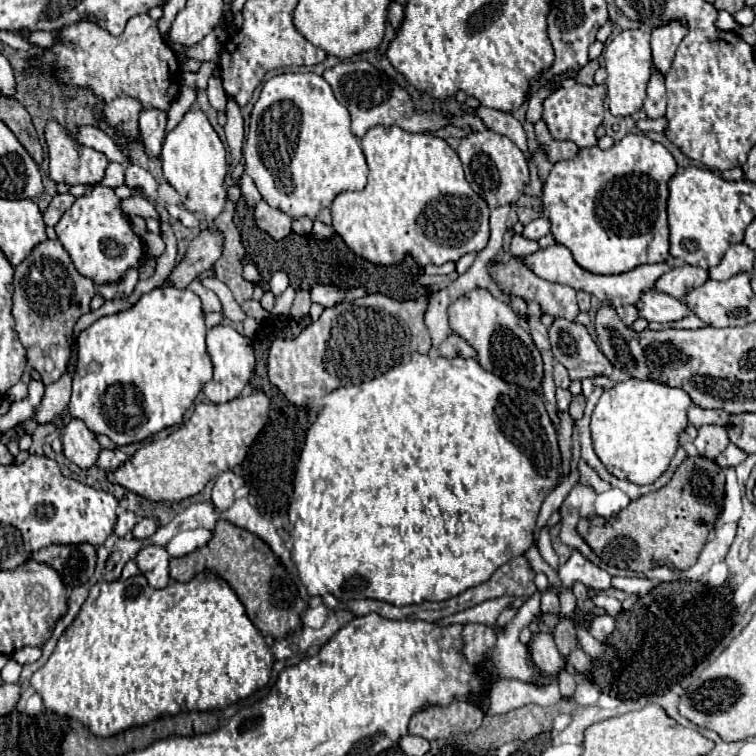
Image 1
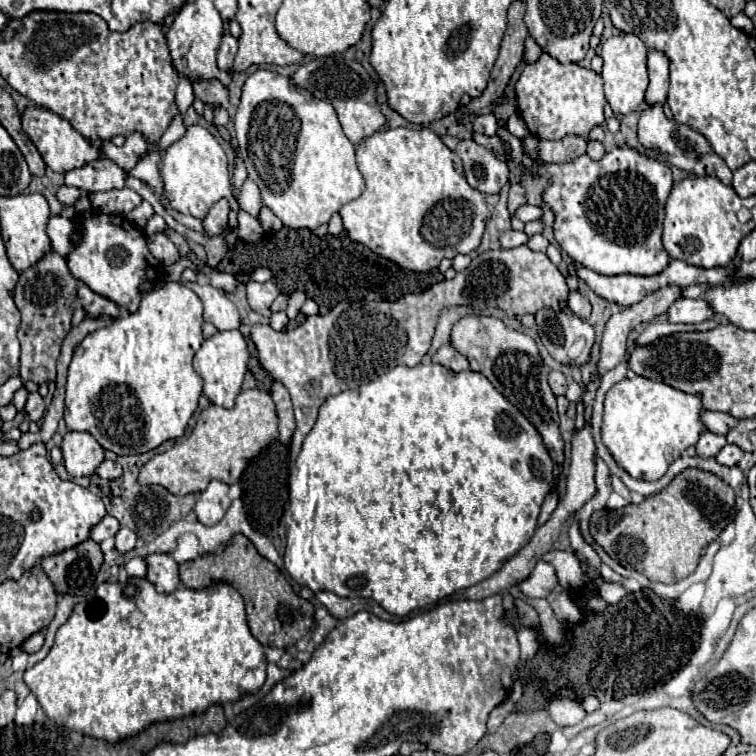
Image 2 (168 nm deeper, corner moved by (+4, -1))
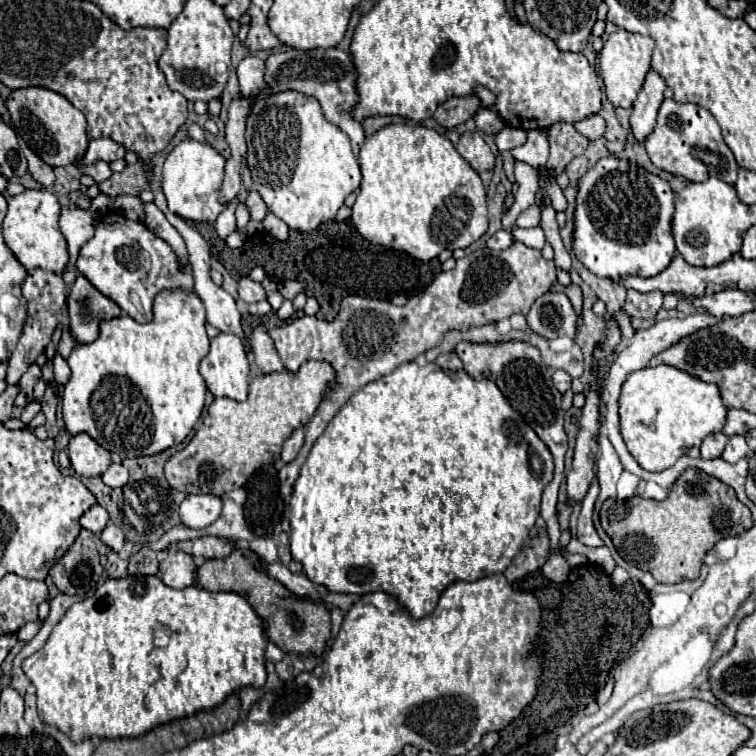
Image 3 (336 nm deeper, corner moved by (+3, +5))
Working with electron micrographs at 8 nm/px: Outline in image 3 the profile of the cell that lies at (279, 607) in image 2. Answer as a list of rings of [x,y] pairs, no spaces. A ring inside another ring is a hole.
[[[234,550],[224,560],[206,560],[198,568],[198,582],[204,590],[210,592],[236,592],[246,596],[250,606],[262,616],[268,640],[272,640],[282,652],[312,656],[320,656],[324,652],[326,640],[330,638],[330,610],[324,606],[324,602],[308,598],[302,600],[278,580],[268,578],[268,574],[260,568],[260,560],[254,552]]]

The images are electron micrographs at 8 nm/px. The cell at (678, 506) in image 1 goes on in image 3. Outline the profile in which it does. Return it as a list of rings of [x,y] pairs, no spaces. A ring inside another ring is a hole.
[[[688,468],[674,482],[666,500],[658,502],[642,496],[622,502],[606,500],[600,510],[600,522],[628,564],[650,572],[660,584],[678,584],[682,580],[696,580],[704,554],[718,540],[750,530],[752,516],[730,486],[702,470]]]

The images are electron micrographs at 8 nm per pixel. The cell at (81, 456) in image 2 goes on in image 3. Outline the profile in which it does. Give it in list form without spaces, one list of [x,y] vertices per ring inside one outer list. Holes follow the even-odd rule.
[[[78,434],[70,438],[68,456],[78,476],[102,476],[112,464],[110,452],[96,444],[88,434]]]

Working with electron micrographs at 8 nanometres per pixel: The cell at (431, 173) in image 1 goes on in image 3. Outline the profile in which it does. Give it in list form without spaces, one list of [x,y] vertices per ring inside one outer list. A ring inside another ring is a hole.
[[[390,124],[370,138],[366,138],[360,150],[362,186],[352,208],[352,222],[358,232],[372,244],[400,250],[416,260],[428,262],[436,258],[444,248],[468,248],[488,230],[486,212],[486,188],[472,166],[456,152],[452,142],[440,136],[436,130],[424,126]]]

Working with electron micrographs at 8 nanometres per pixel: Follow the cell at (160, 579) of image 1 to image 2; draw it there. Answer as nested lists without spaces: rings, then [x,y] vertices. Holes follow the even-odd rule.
[[[149,554],[147,580],[157,588],[157,592],[173,592],[179,586],[179,566],[169,554]]]

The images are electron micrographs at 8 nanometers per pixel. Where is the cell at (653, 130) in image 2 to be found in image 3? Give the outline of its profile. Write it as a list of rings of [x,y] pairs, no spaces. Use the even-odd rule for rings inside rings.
[[[664,100],[658,110],[656,128],[646,140],[646,152],[656,168],[688,182],[704,182],[712,176],[728,184],[736,182],[738,164],[734,154],[726,146],[716,118],[698,104],[678,104],[676,100]]]

